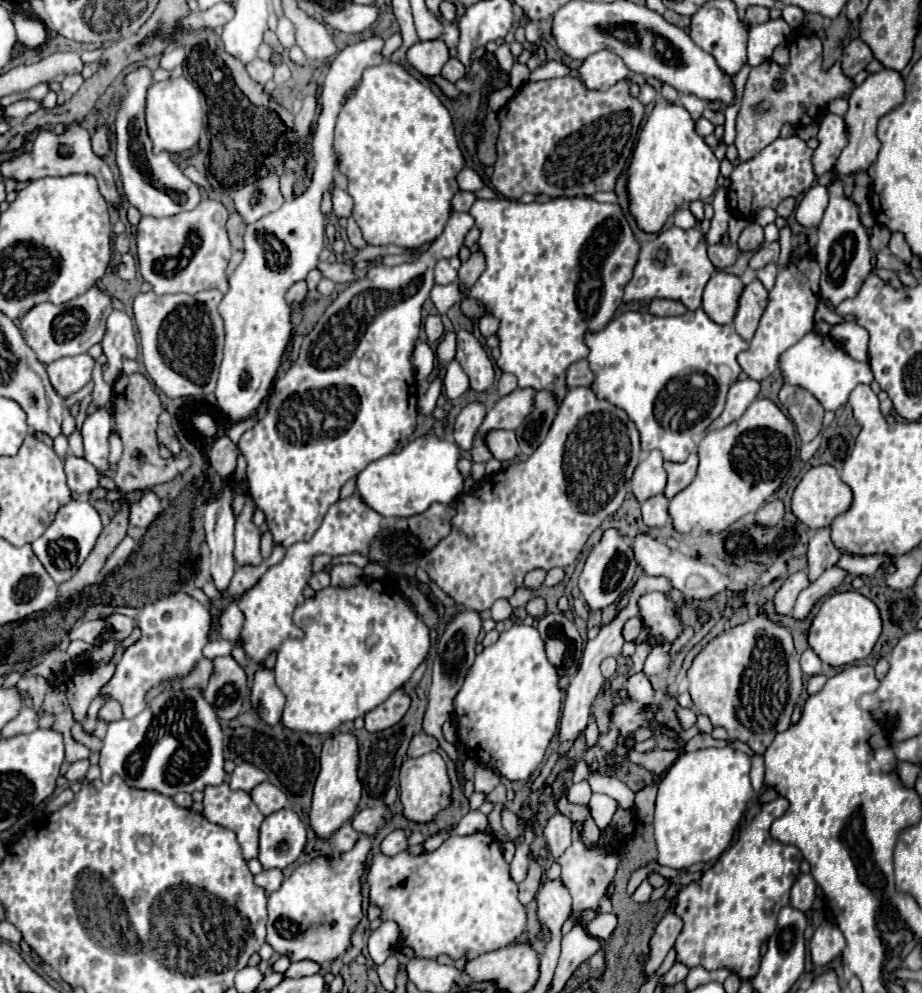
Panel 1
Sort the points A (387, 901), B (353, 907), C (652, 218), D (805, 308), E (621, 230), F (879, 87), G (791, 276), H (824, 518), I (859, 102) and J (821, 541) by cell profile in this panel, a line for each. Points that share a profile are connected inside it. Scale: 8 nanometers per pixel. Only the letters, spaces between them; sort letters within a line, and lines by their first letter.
A
B
C
D G
E
F I
H
J

